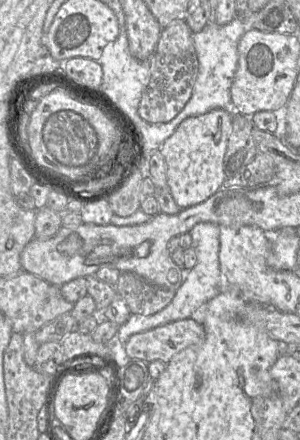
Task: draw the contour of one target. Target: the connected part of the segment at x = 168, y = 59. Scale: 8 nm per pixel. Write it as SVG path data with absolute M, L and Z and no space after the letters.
M174 20L162 29L152 55L150 79L138 106L138 113L143 120L149 123L167 123L190 99L199 68L192 35L193 32L185 20Z

